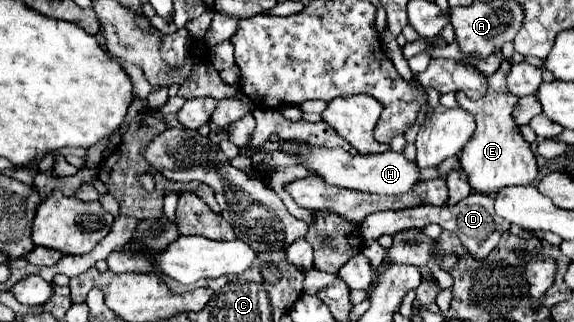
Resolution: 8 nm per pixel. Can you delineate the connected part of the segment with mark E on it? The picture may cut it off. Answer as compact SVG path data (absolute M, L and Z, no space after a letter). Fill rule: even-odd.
M501 61L499 69L487 77L489 87L481 99L471 101L461 91L455 95L459 107L469 111L477 123L473 141L463 149L459 157L463 171L469 177L469 185L477 193L497 193L507 185L529 185L537 177L537 163L531 145L519 135L519 125L511 117L511 111L519 99L511 95L505 85L509 67L511 67L509 61Z

